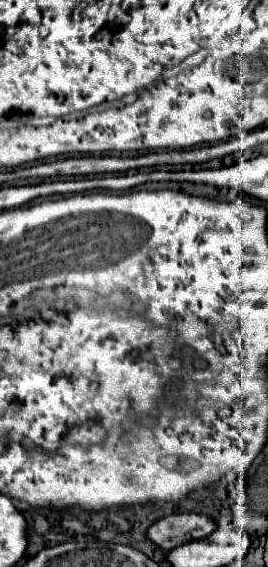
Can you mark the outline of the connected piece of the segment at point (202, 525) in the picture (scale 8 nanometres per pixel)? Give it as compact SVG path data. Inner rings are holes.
M179 513L179 515L167 515L159 521L155 521L147 529L147 539L161 547L163 551L169 551L177 545L203 539L215 529L215 523L205 515L195 513Z

